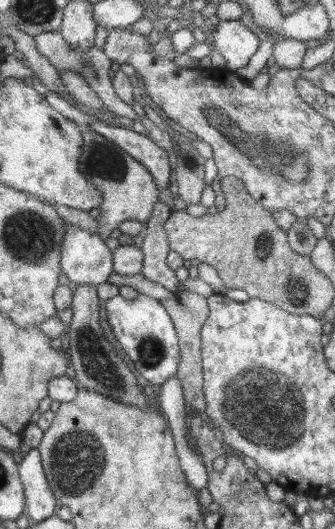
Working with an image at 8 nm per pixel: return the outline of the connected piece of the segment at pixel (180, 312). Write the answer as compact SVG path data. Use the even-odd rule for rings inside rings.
M185 291L179 296L173 294L170 298L160 300L160 303L171 317L175 332L177 333L180 358L176 376L181 382L185 401L190 406L193 406L198 413L204 414L206 399L203 389L204 373L202 366L201 328L209 316L209 303L207 298L192 291Z

